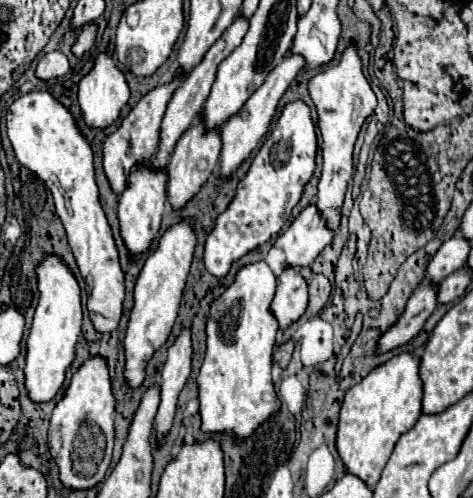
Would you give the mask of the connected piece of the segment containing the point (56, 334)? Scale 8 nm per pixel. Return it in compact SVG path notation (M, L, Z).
M50 253L48 257L44 257L44 261L38 263L36 277L38 277L40 299L28 335L24 375L32 401L48 401L62 387L66 369L74 361L74 347L82 325L82 301L80 301L80 285L74 273L54 253Z

